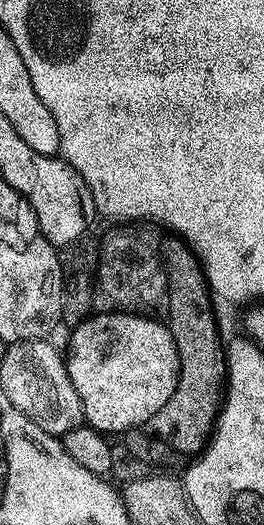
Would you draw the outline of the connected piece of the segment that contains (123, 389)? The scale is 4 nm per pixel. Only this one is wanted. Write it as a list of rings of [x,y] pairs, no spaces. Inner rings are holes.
[[[100,317],[100,321],[88,321],[88,325],[84,325],[84,329],[80,329],[76,338],[66,346],[66,364],[74,391],[78,391],[78,399],[84,408],[84,421],[105,435],[113,435],[119,429],[124,429],[124,425],[143,423],[144,417],[156,413],[156,409],[164,405],[168,393],[172,393],[172,381],[176,381],[176,353],[172,353],[172,341],[168,341],[168,333],[164,333],[160,325],[152,325],[152,321],[136,321],[136,317]]]

